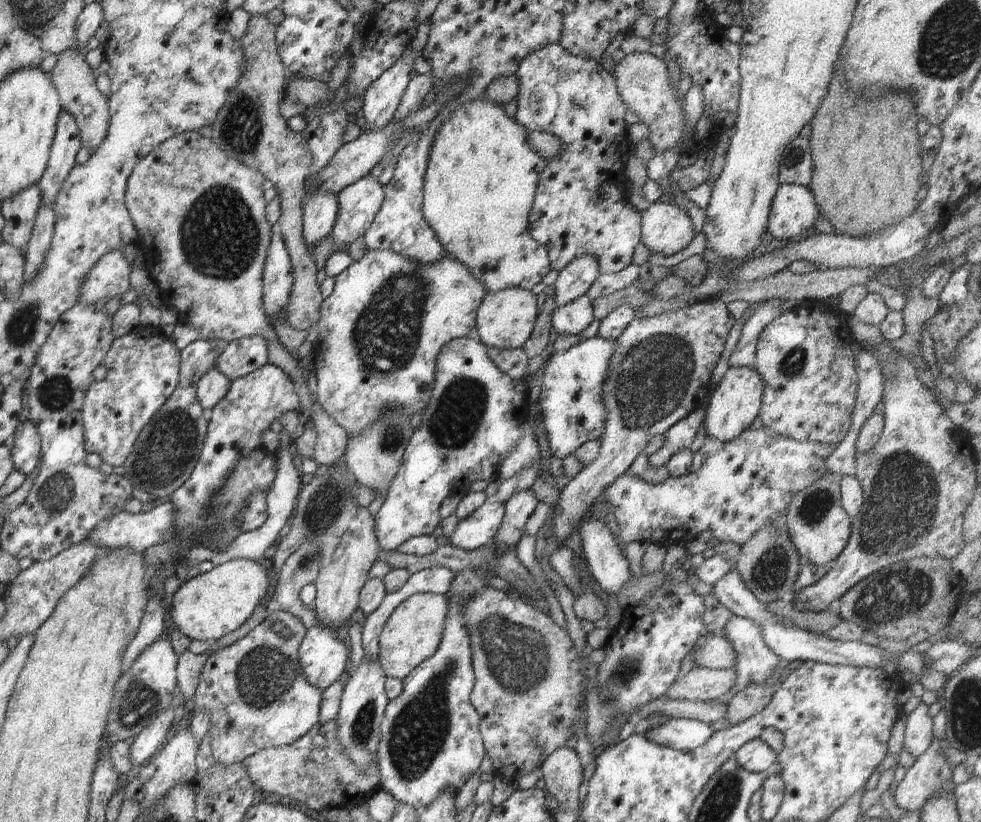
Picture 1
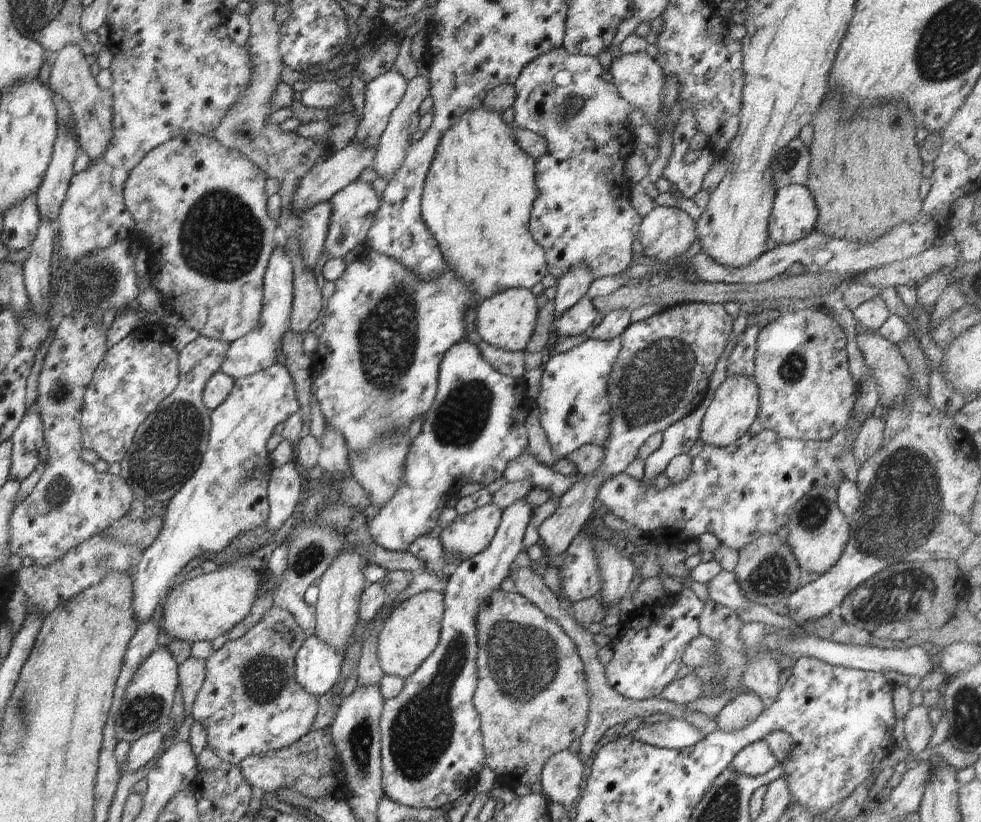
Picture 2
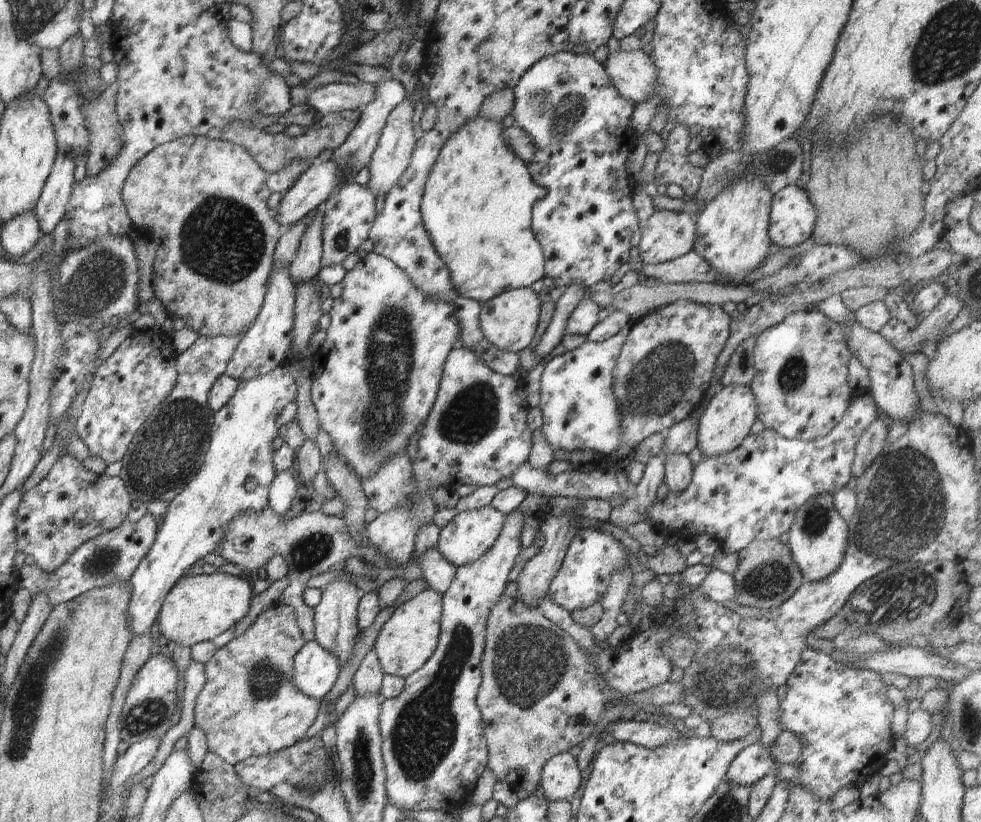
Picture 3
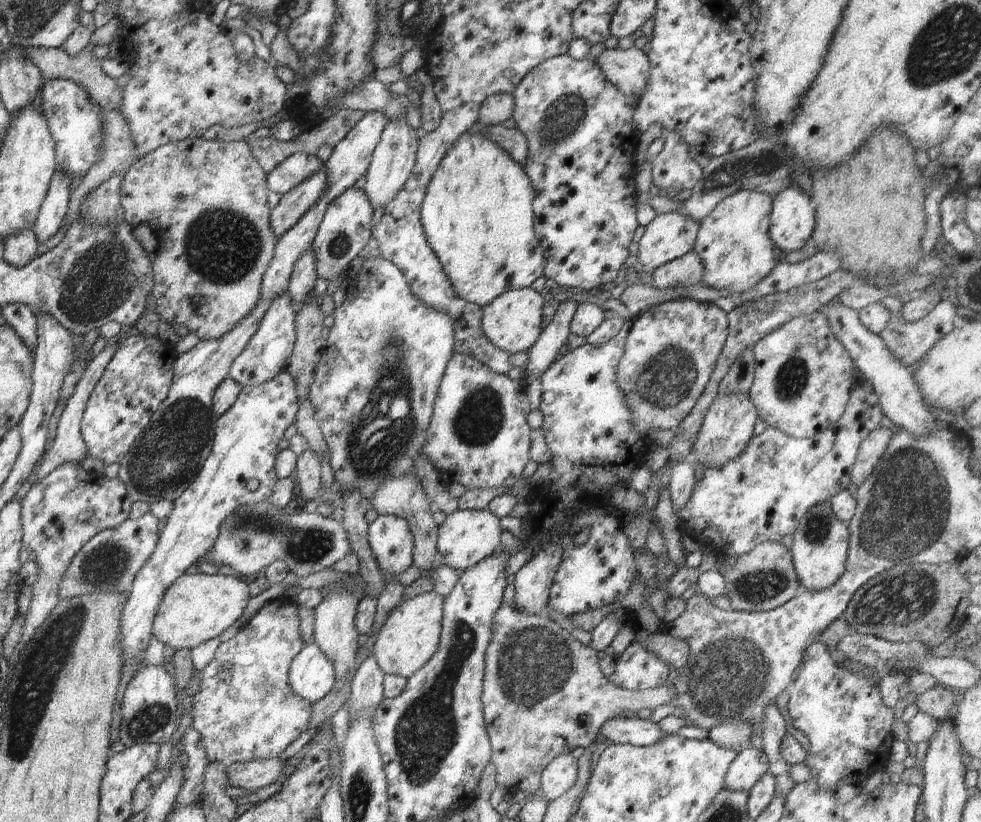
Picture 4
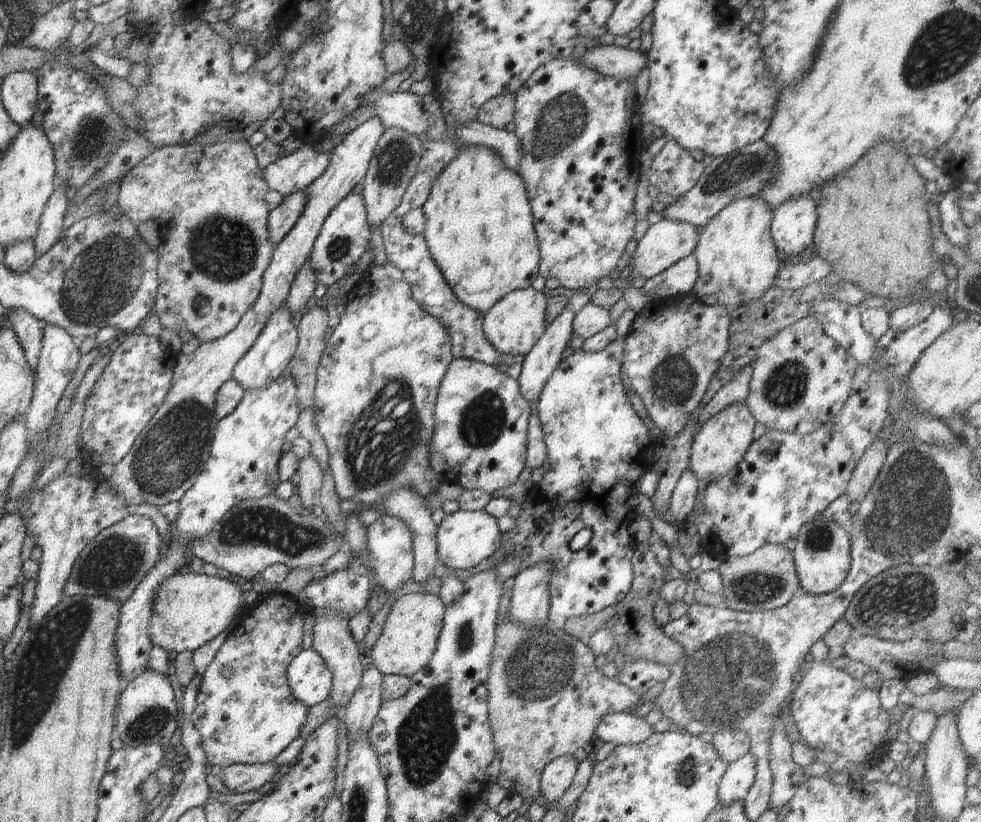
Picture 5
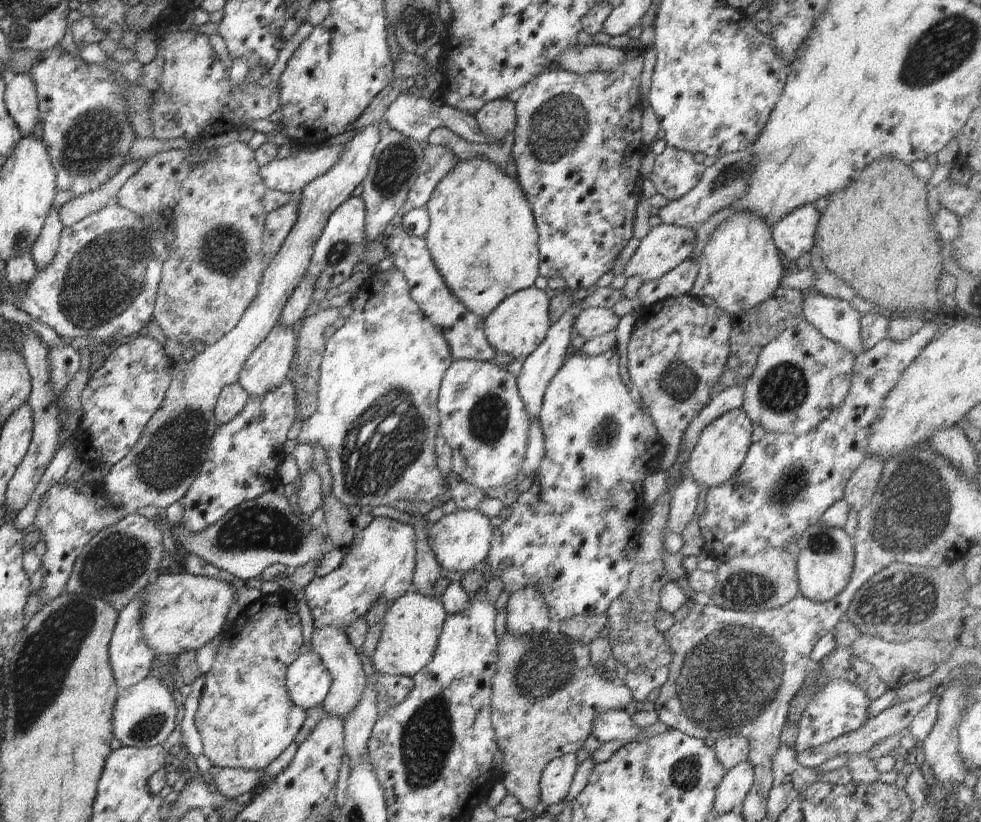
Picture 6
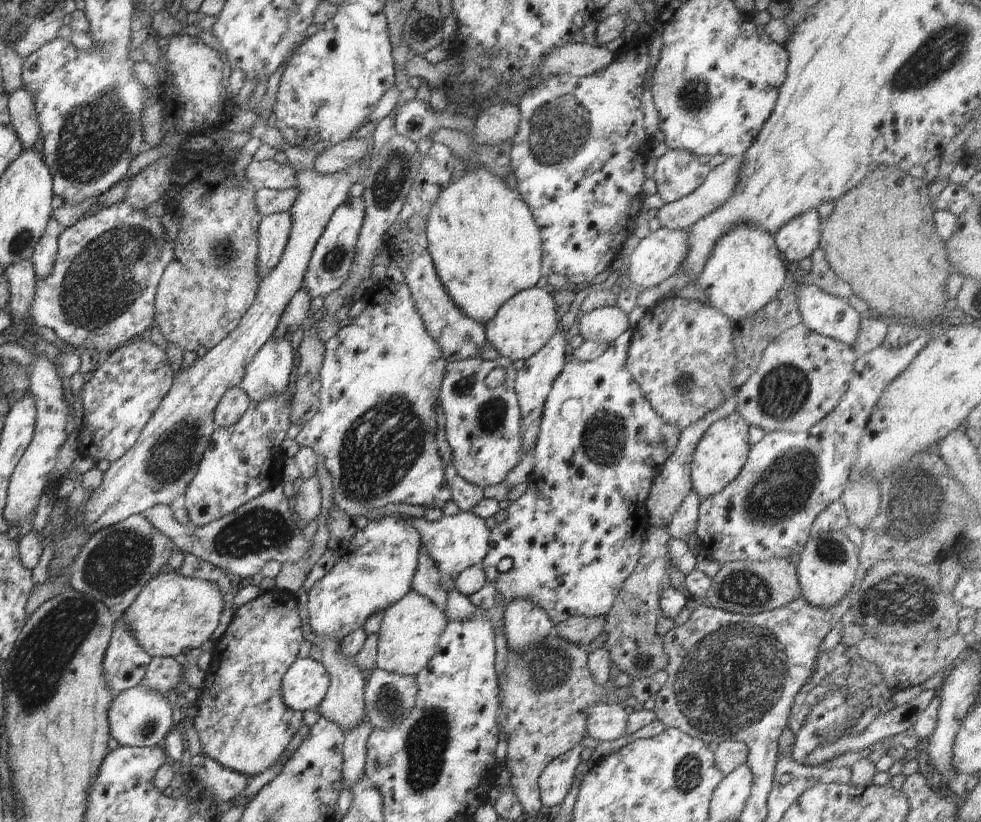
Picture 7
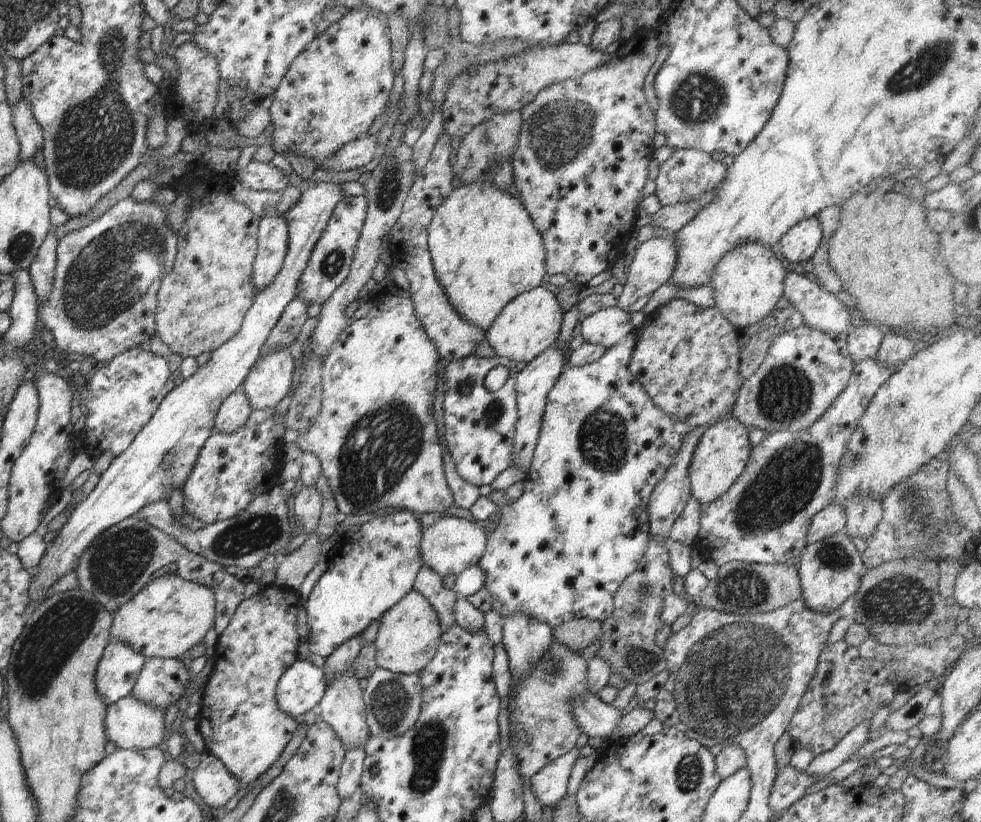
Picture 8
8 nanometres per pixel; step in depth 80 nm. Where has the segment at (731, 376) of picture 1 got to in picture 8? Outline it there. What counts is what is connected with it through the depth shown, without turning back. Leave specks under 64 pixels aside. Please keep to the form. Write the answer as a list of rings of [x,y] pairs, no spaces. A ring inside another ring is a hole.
[[[733,417],[721,419],[704,430],[688,468],[692,497],[696,498],[701,506],[718,500],[744,472],[751,450],[748,431],[740,420]]]

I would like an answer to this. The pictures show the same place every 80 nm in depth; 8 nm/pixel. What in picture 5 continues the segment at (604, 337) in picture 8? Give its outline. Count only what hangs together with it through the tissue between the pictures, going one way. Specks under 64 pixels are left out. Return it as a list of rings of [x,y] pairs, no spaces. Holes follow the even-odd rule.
[[[588,303],[582,310],[575,312],[573,331],[583,339],[590,338],[614,324],[609,311],[594,303]]]

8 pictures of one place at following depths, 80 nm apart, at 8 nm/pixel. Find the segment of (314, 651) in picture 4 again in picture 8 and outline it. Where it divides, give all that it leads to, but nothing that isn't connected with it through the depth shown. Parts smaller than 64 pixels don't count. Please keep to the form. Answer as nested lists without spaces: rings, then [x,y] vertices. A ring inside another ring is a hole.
[[[299,659],[280,678],[276,688],[276,702],[282,712],[299,719],[318,707],[327,686],[324,668],[312,664],[308,659]]]

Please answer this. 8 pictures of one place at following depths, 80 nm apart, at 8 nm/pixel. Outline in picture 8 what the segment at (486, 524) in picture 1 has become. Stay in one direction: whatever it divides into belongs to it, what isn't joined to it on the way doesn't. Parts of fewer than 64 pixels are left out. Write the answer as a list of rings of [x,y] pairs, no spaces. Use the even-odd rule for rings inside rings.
[[[444,516],[432,526],[421,527],[420,555],[422,561],[425,566],[430,566],[434,572],[438,572],[442,578],[446,578],[449,575],[460,575],[466,568],[478,565],[480,558],[484,556],[488,536],[485,533],[484,525],[480,522]]]

